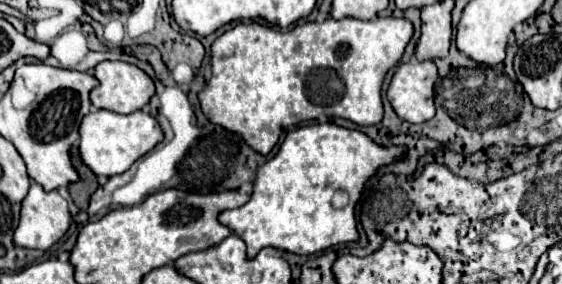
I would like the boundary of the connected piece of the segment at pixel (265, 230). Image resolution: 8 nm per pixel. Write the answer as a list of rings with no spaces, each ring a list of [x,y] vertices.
[[[334,123],[302,125],[288,131],[278,153],[258,169],[248,203],[222,211],[218,219],[246,243],[248,259],[254,259],[264,247],[312,255],[338,243],[356,241],[354,205],[368,177],[378,167],[398,161],[404,153],[404,147],[380,147],[362,131],[350,131]]]

